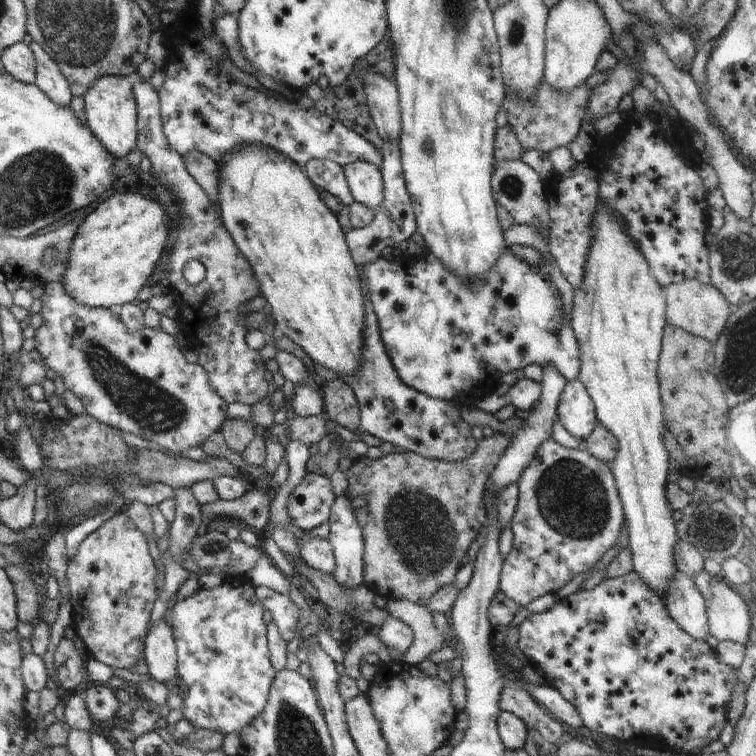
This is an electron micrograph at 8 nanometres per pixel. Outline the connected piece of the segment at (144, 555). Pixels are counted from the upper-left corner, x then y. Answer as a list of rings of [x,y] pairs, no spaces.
[[[125,512],[112,513],[107,521],[81,541],[76,554],[67,561],[66,580],[73,608],[70,626],[82,640],[88,658],[99,660],[112,669],[124,670],[132,670],[145,658],[145,636],[149,630],[150,613],[158,599],[154,578],[155,564],[145,534],[136,528]]]

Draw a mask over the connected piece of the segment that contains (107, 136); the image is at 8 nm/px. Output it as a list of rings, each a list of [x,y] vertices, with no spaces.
[[[101,76],[86,89],[82,96],[88,128],[97,136],[99,143],[116,159],[125,158],[136,148],[137,104],[131,78],[123,76]]]

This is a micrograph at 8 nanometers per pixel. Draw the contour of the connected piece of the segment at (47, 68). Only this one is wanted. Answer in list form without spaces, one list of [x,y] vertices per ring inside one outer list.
[[[32,41],[28,46],[33,50],[35,58],[36,86],[56,104],[64,108],[69,107],[73,94],[57,62],[48,56],[37,42]]]

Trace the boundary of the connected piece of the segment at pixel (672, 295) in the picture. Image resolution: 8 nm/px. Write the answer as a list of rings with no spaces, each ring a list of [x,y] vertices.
[[[696,279],[661,287],[666,299],[665,318],[668,324],[686,329],[686,332],[705,338],[714,344],[722,334],[733,310],[726,297],[713,284],[707,285]]]

